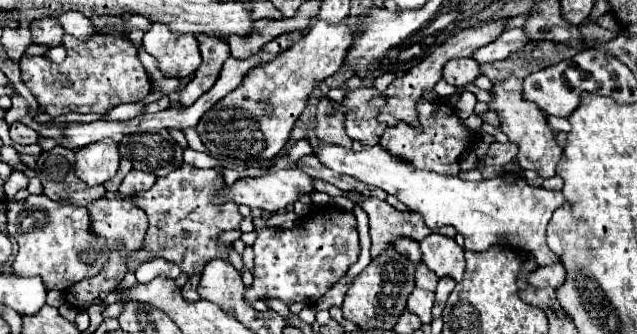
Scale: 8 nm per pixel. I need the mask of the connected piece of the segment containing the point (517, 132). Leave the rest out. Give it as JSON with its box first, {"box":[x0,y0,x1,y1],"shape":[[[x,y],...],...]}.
{"box":[488,76,562,178],"shape":[[[510,76],[508,80],[494,82],[494,86],[490,88],[490,94],[492,94],[492,100],[488,108],[498,114],[502,132],[508,136],[508,140],[518,146],[516,162],[524,170],[534,170],[542,178],[552,178],[556,174],[556,164],[562,158],[562,148],[556,144],[556,138],[546,124],[546,114],[542,114],[542,110],[538,110],[538,106],[534,106],[532,102],[524,100],[522,80],[516,80],[514,76]]]}

